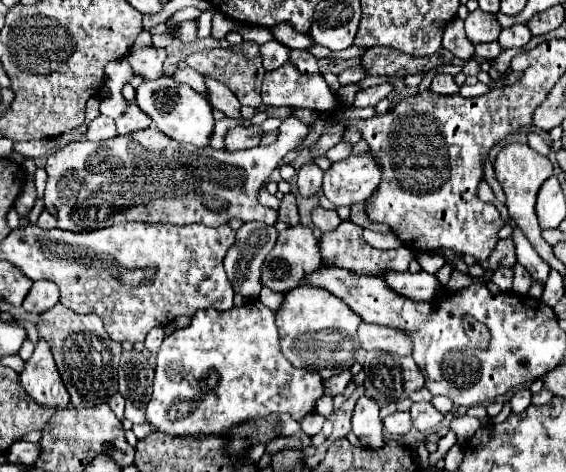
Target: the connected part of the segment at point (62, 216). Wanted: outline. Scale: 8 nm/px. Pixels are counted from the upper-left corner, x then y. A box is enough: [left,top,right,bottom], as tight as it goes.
[45,116,309,232]

